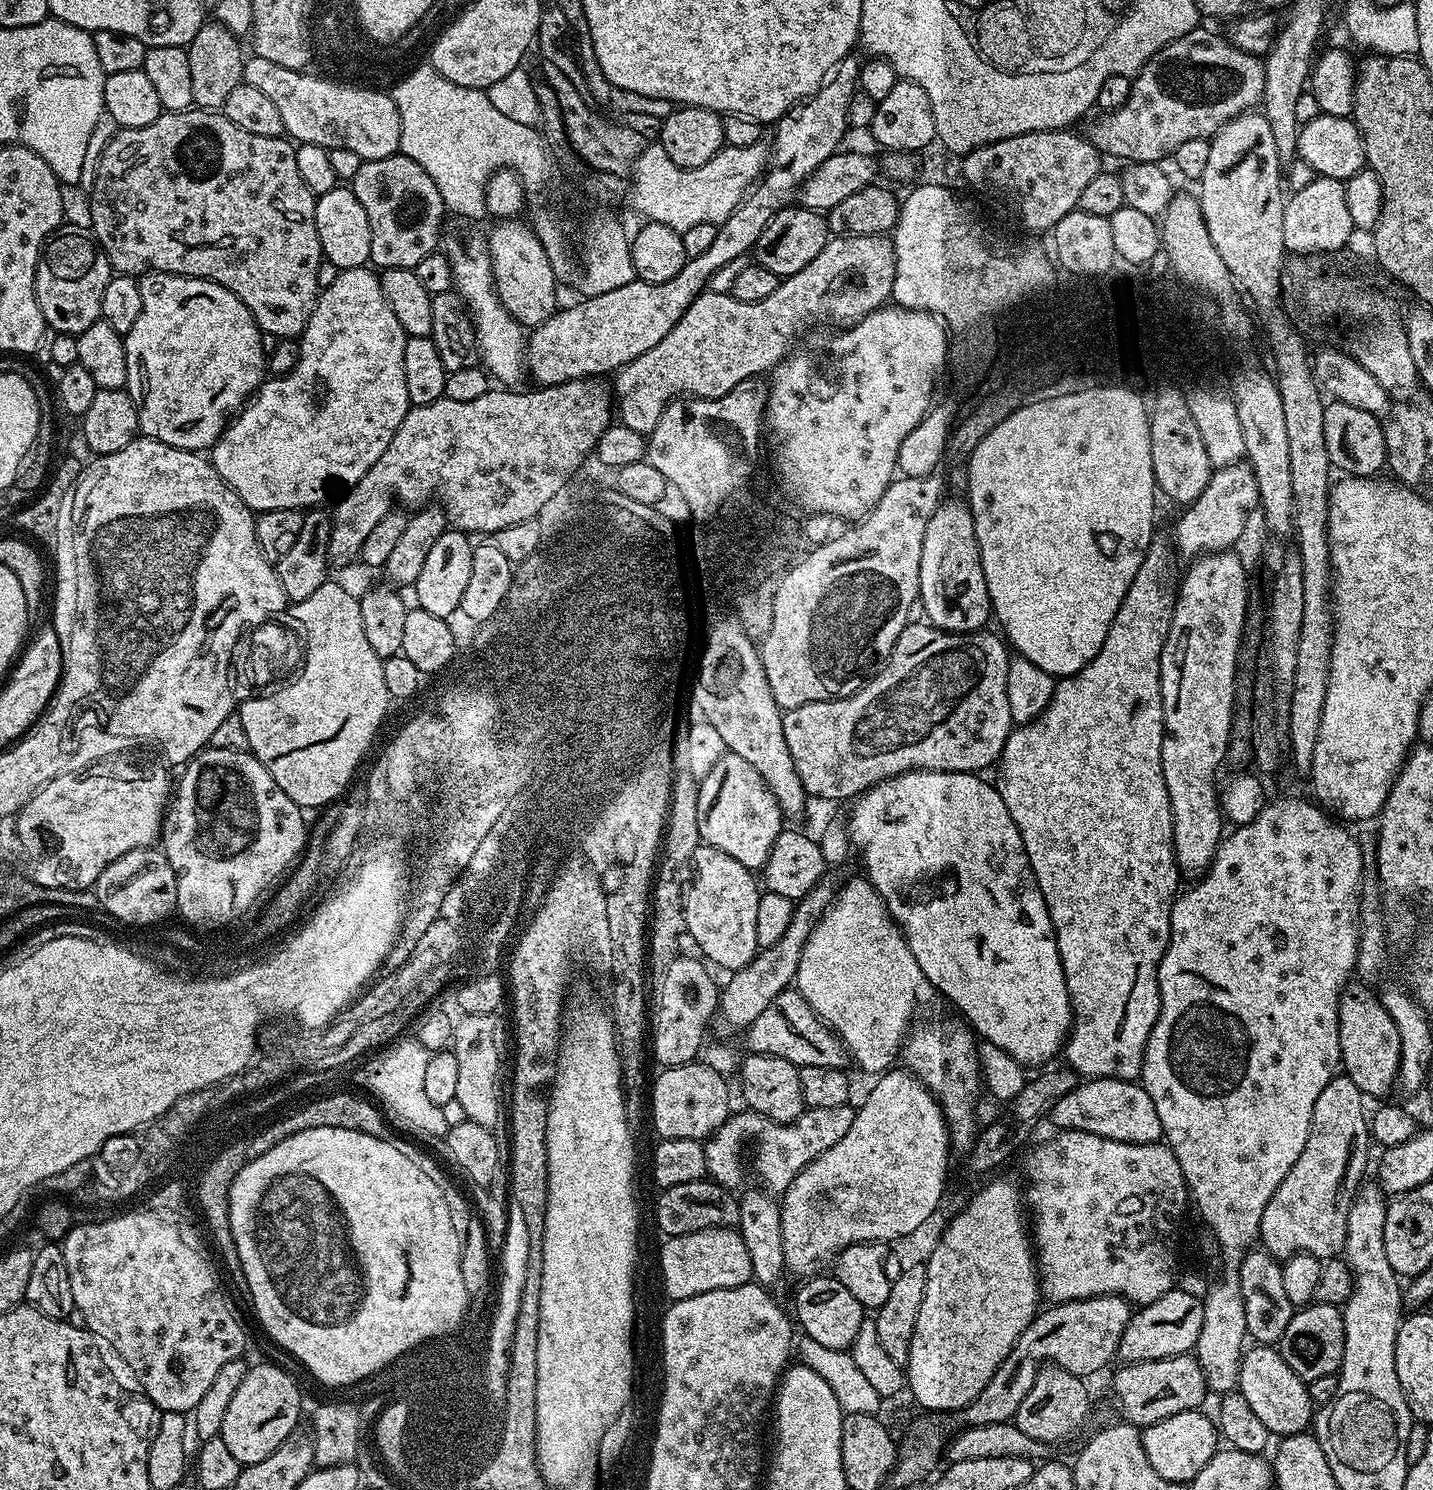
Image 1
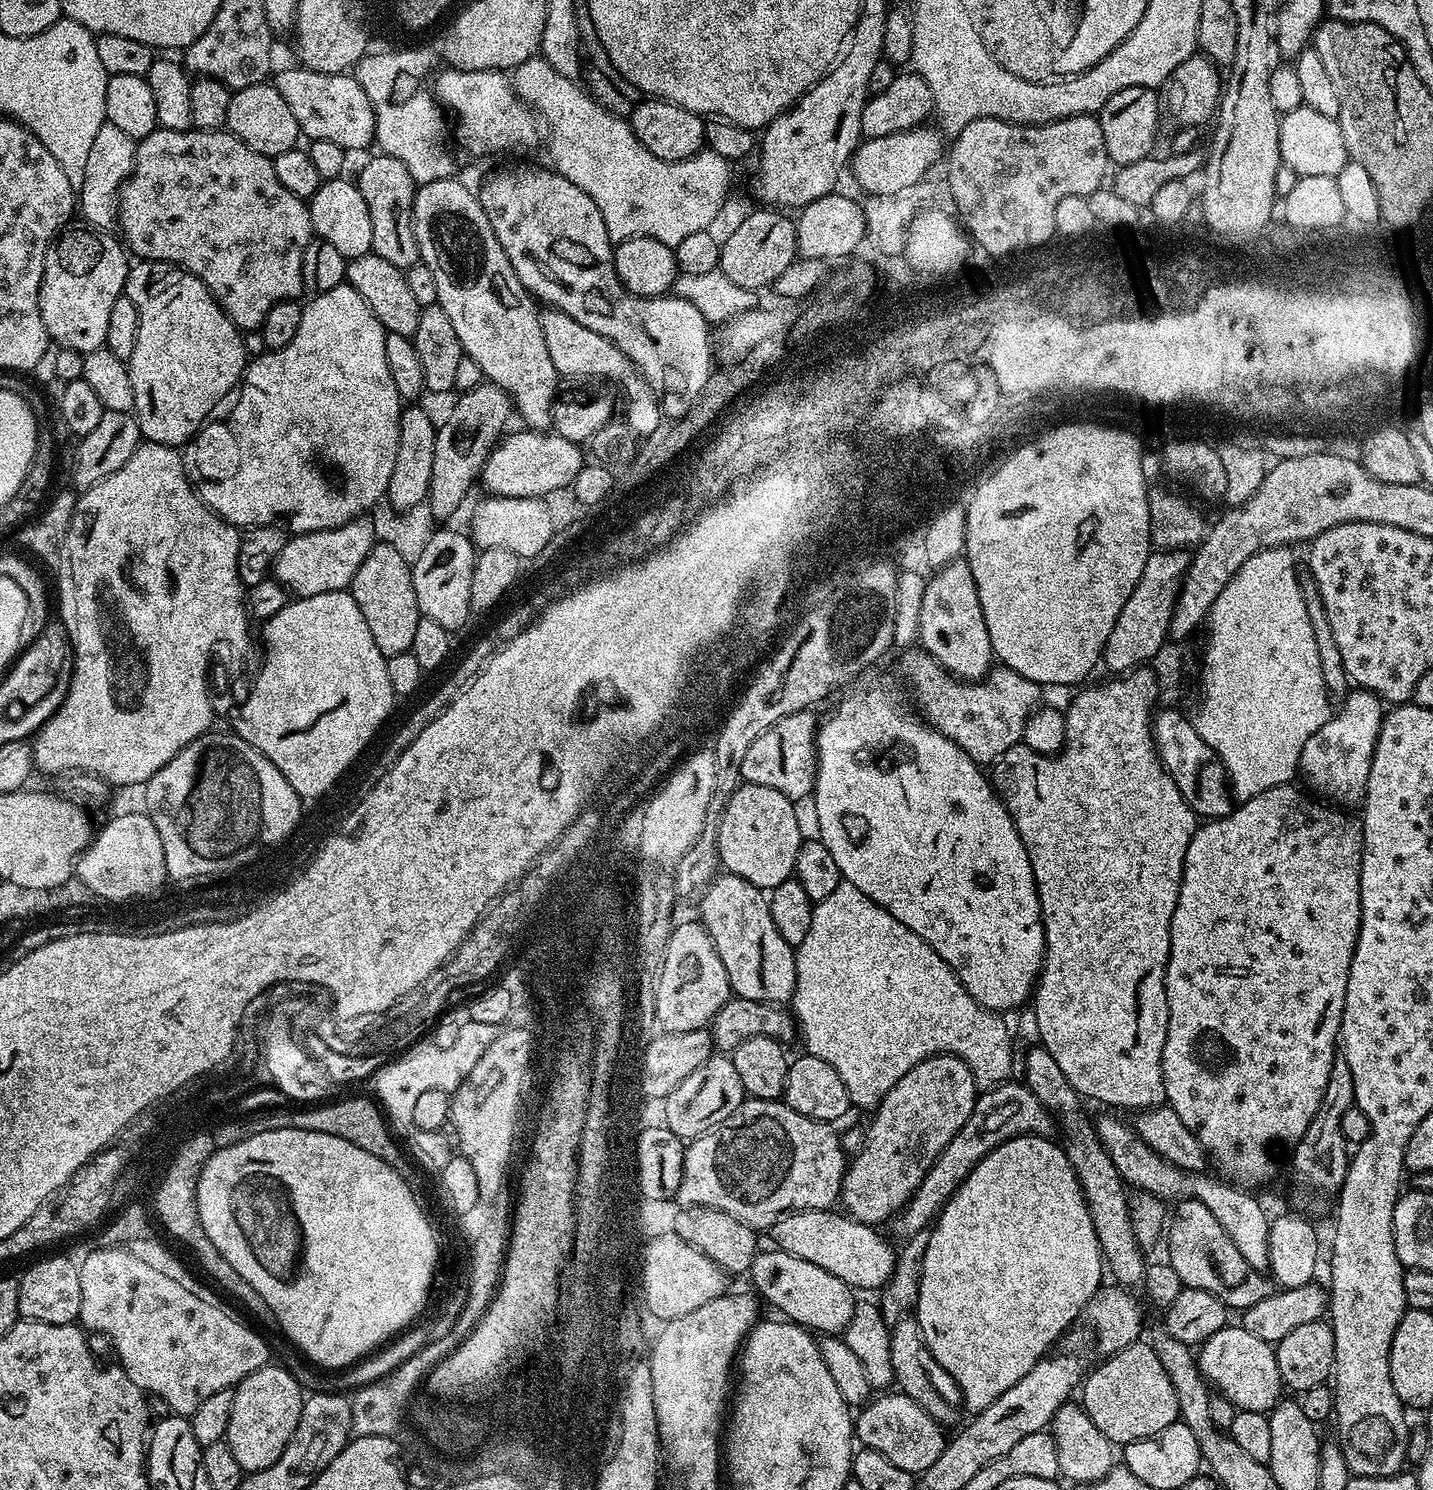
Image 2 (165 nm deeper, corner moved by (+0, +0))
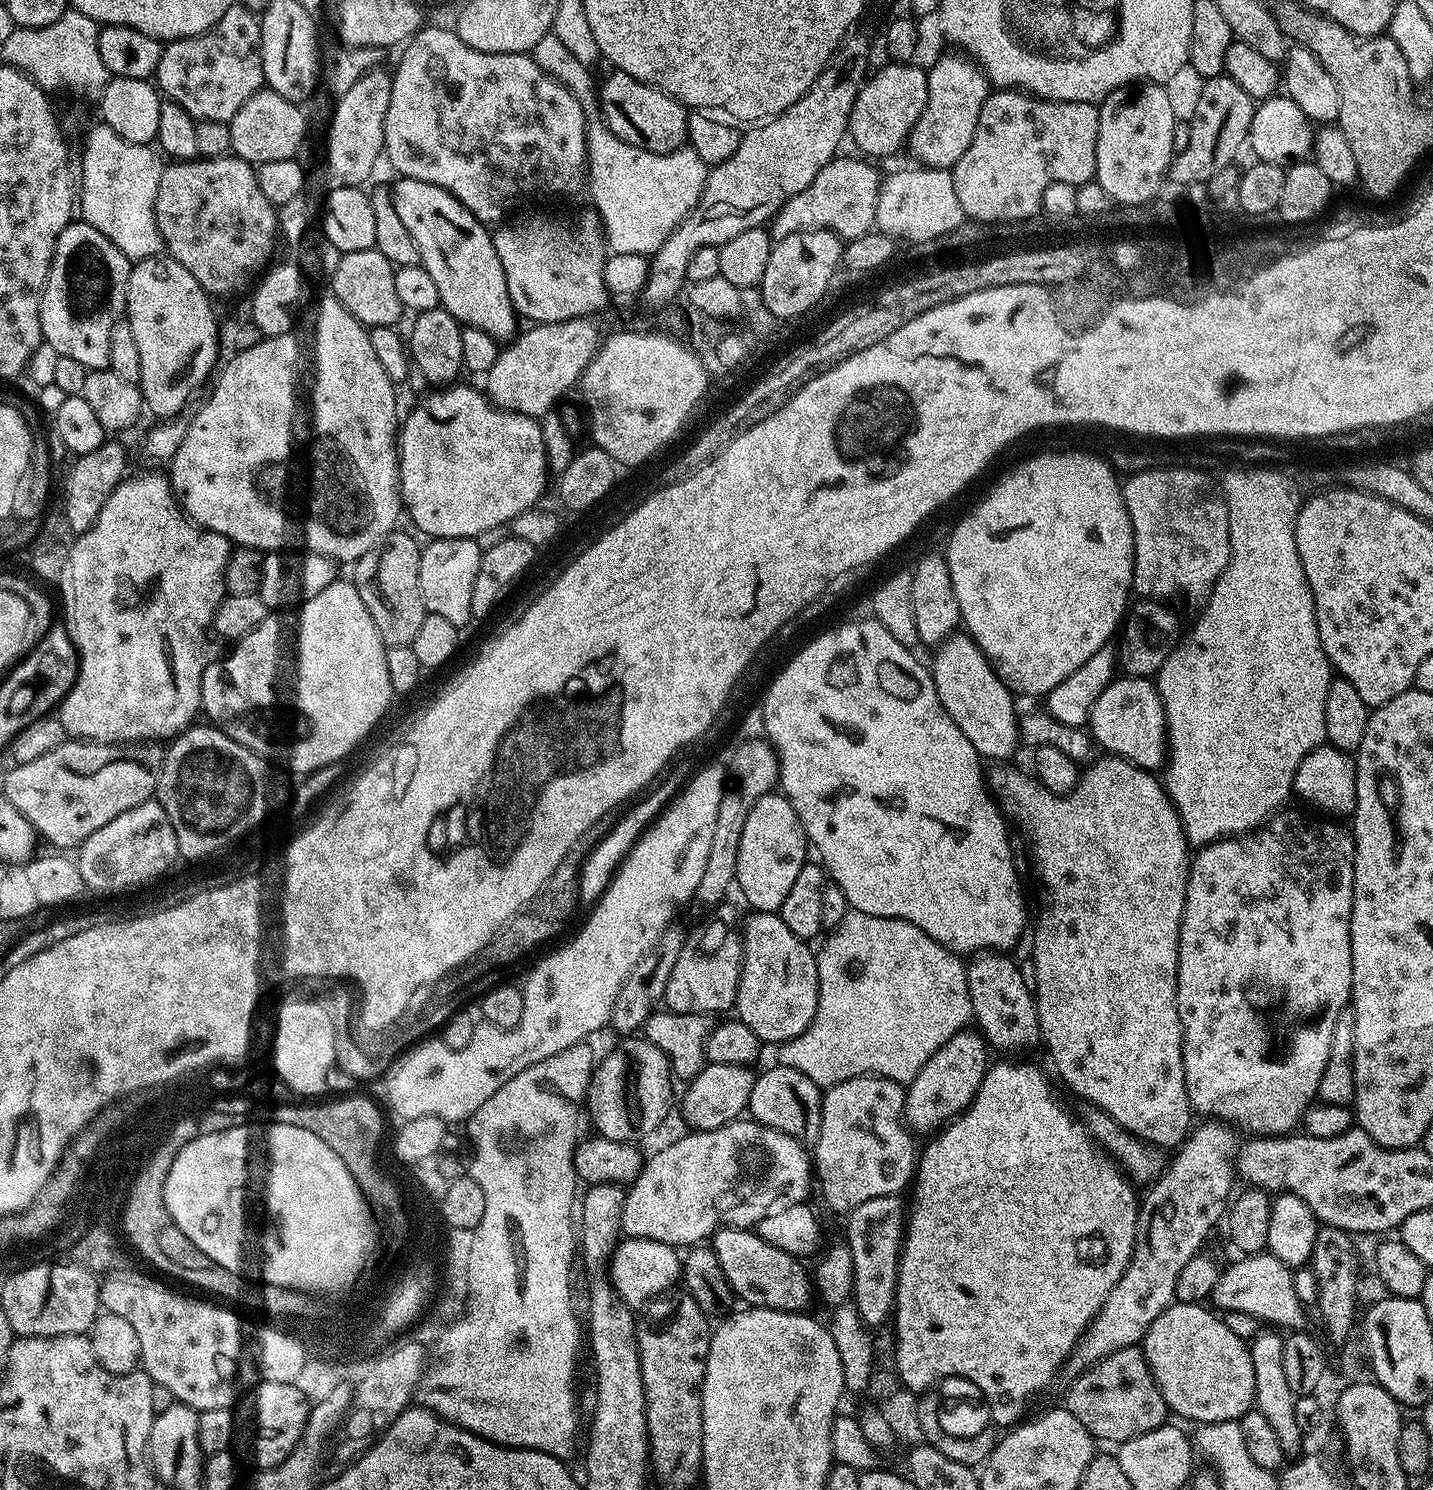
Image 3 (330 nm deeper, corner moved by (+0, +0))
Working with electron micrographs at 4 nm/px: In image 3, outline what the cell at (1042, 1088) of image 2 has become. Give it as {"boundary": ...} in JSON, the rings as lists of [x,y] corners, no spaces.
{"boundary":[[[989,950],[973,955],[967,961],[972,1019],[980,1035],[993,1049],[1032,1048],[1042,1040],[1036,997],[1026,972],[1024,977],[1023,970],[1010,957]]]}

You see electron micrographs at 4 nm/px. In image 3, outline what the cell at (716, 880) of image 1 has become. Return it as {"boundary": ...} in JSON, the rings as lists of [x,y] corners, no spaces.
{"boundary":[[[753,911],[751,915],[742,924],[744,961],[734,1012],[761,1042],[779,1046],[801,1036],[814,1022],[818,1010],[816,952],[792,933],[779,914]]]}

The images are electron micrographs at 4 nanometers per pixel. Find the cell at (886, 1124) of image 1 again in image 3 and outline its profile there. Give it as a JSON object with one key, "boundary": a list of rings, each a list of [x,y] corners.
{"boundary":[[[965,1030],[954,1034],[954,1038],[942,1045],[929,1058],[926,1066],[918,1070],[911,1084],[907,1085],[904,1093],[904,1124],[913,1133],[932,1134],[965,1112],[972,1105],[972,1099],[982,1086],[984,1075],[989,1070],[988,1052],[990,1053],[990,1045],[979,1031]]]}

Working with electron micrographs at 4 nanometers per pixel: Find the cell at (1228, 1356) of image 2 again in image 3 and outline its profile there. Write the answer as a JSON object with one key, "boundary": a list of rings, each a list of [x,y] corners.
{"boundary":[[[1172,1303],[1165,1312],[1158,1314],[1158,1318],[1154,1318],[1150,1330],[1144,1335],[1142,1347],[1169,1413],[1176,1415],[1177,1412],[1181,1421],[1197,1420],[1195,1423],[1200,1426],[1231,1420],[1239,1422],[1247,1412],[1253,1411],[1256,1398],[1254,1362],[1250,1362],[1248,1344],[1238,1338],[1238,1334],[1234,1334],[1234,1330],[1230,1330],[1230,1326],[1226,1326],[1224,1319],[1211,1307],[1204,1304]]]}

